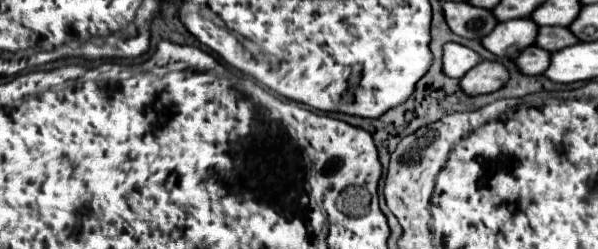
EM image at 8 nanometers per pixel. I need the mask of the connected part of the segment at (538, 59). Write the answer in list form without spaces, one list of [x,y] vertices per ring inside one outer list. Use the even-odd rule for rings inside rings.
[[[529,46],[527,50],[521,50],[521,54],[517,58],[513,58],[513,64],[517,66],[517,70],[525,76],[537,76],[543,74],[543,70],[547,70],[549,66],[549,52],[541,50],[537,46]]]

